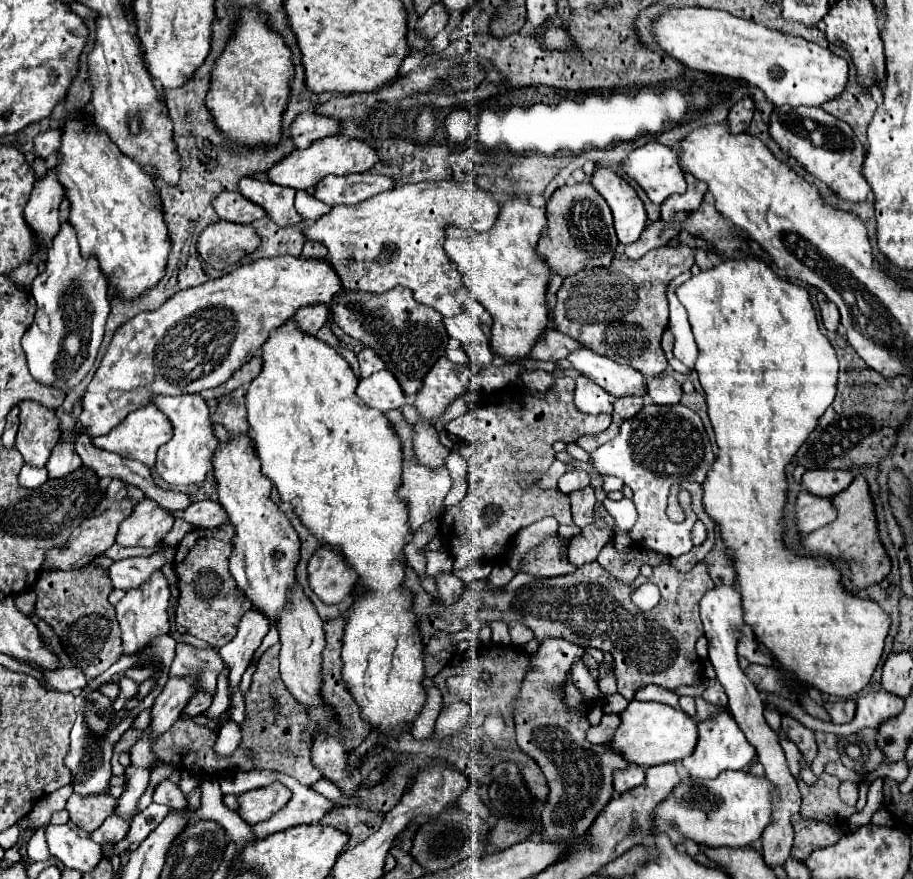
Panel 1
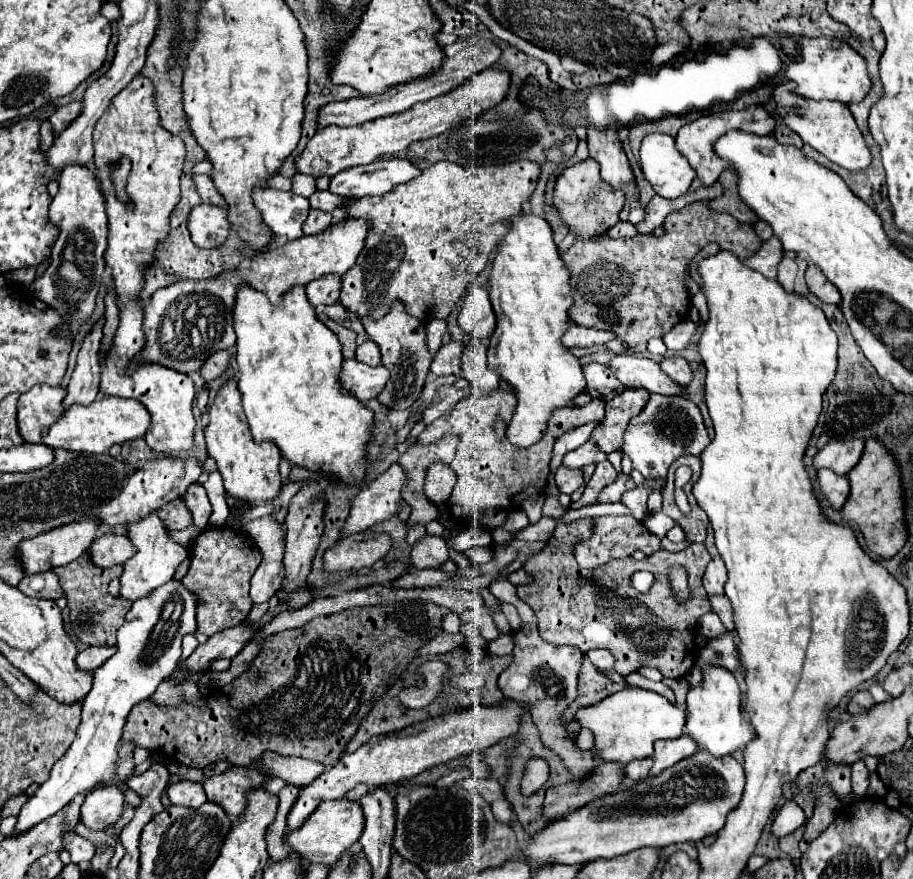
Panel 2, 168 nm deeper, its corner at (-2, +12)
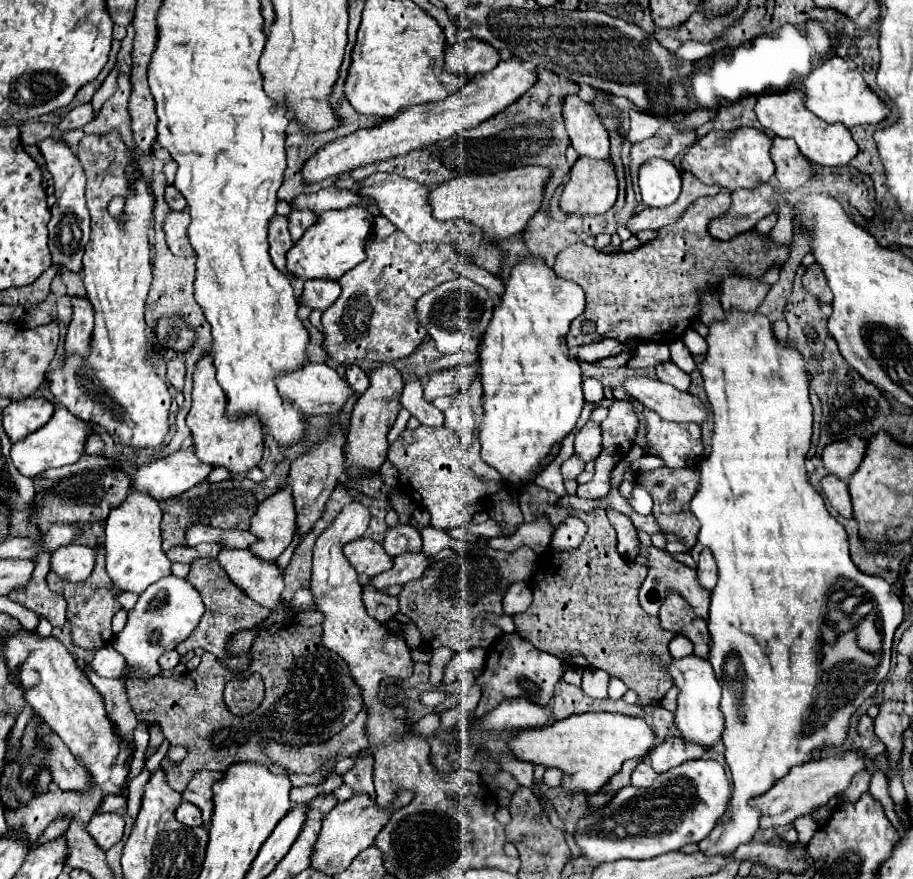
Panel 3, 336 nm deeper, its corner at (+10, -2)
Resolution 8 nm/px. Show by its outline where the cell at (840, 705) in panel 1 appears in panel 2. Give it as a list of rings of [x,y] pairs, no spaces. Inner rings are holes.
[[[856,691],[854,695],[852,695],[852,699],[848,701],[848,713],[850,715],[854,715],[854,713],[858,713],[858,711],[864,711],[864,709],[870,709],[874,705],[874,699],[870,697],[870,693],[868,691]]]

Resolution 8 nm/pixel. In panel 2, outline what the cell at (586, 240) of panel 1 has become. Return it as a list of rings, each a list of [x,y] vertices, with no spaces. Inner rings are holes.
[[[586,159],[564,169],[554,185],[554,207],[560,213],[560,219],[576,235],[576,239],[592,239],[606,237],[608,229],[620,221],[620,211],[624,207],[624,193],[612,189],[602,177],[596,161]]]

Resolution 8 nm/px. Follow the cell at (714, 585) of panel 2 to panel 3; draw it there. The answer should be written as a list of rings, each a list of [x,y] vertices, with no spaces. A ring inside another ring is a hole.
[[[708,547],[702,549],[696,571],[698,571],[698,579],[700,579],[702,587],[714,589],[714,585],[718,581],[718,567],[716,567],[716,559],[714,559],[712,551],[708,551]]]

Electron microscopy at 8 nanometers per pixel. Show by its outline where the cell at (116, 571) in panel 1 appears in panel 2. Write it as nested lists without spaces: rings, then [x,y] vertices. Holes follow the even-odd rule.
[[[102,535],[90,545],[88,551],[90,551],[92,563],[102,569],[124,565],[124,561],[136,555],[136,547],[126,535]]]

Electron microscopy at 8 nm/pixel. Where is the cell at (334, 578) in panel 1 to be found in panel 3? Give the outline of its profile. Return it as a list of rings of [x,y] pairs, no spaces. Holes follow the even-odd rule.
[[[356,539],[352,543],[346,543],[344,555],[362,577],[376,577],[394,565],[384,547],[372,539]]]

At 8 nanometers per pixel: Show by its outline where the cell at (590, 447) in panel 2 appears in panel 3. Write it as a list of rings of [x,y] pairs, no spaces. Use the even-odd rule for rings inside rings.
[[[586,421],[580,431],[576,433],[574,439],[574,449],[580,455],[580,459],[584,463],[588,463],[590,459],[596,459],[600,455],[600,443],[602,443],[602,435],[600,435],[600,423],[594,421]]]

